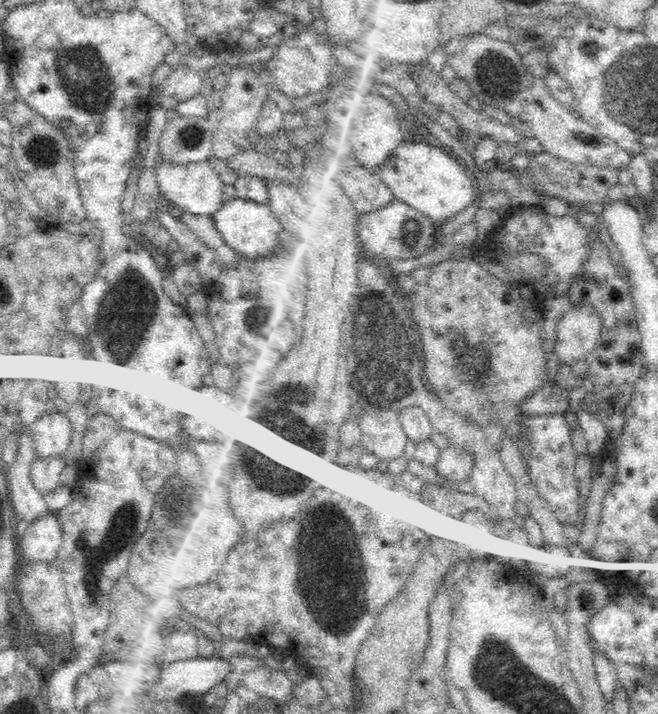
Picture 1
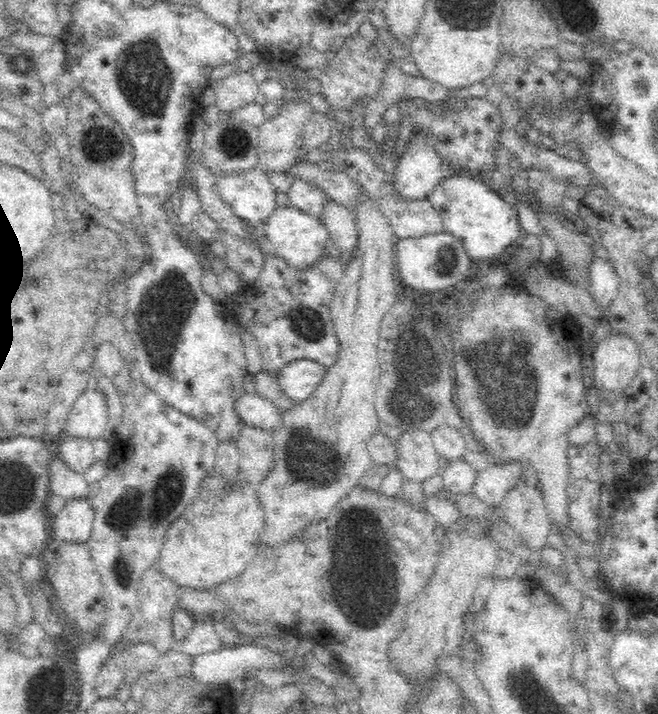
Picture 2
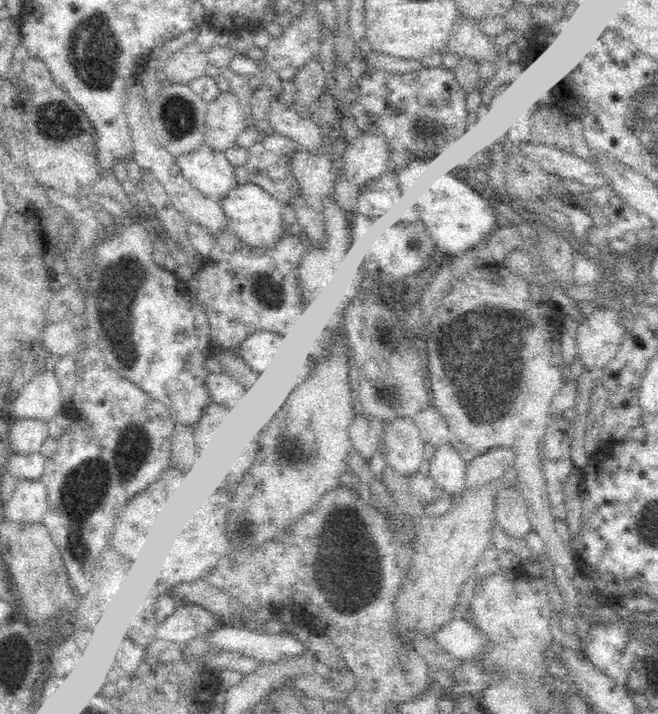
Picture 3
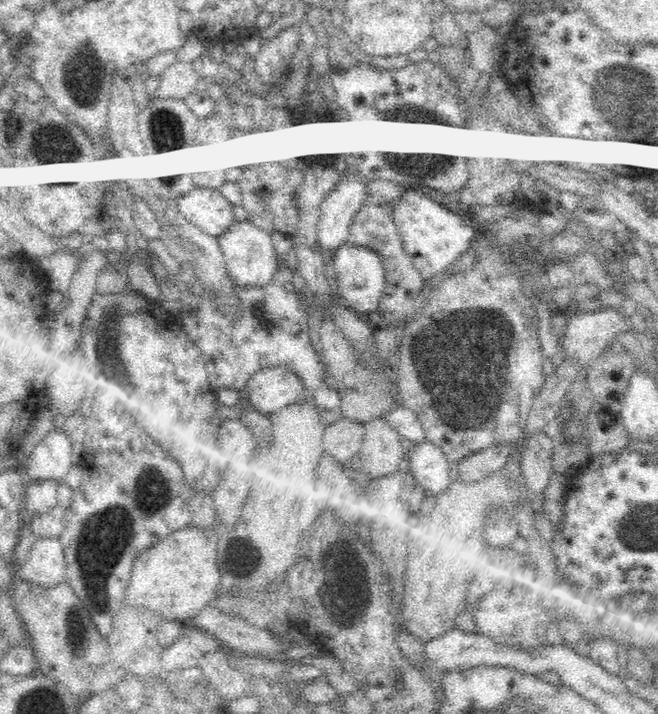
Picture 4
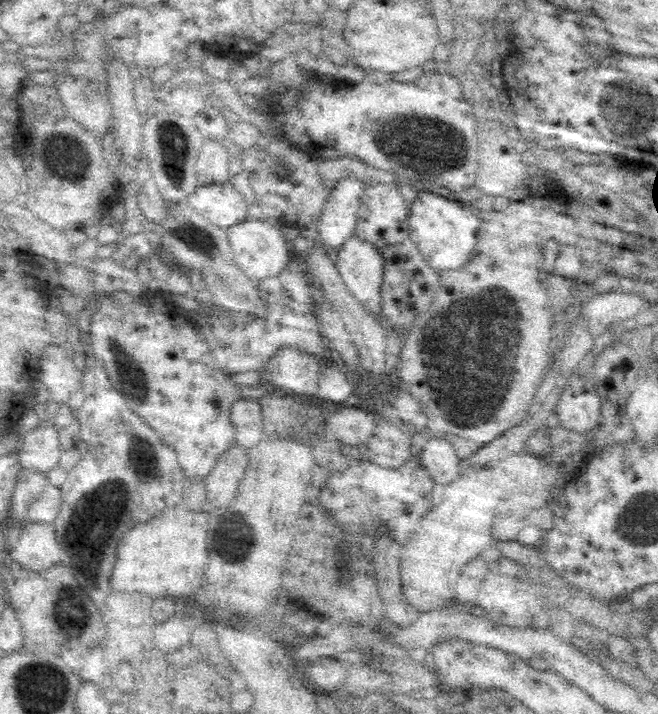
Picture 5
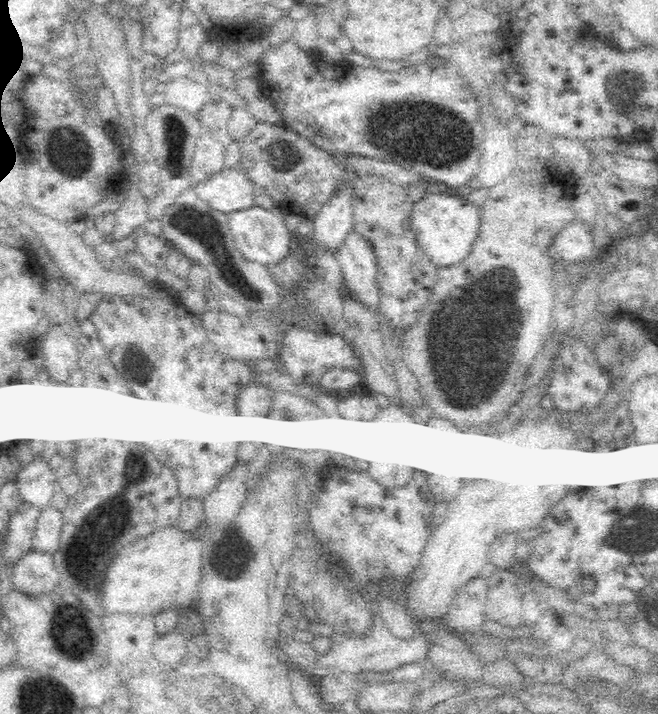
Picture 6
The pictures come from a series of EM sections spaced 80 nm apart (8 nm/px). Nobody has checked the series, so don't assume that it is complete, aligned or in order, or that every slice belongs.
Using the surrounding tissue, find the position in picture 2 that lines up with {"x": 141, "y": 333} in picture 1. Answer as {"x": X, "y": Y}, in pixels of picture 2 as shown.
{"x": 181, "y": 332}

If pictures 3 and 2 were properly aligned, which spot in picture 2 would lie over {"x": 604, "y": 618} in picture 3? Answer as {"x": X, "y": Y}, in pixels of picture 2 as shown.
{"x": 623, "y": 633}

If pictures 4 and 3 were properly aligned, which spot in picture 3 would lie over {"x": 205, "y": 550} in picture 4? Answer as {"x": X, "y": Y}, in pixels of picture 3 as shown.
{"x": 208, "y": 518}

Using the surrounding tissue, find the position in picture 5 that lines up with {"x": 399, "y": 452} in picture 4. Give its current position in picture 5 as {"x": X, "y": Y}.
{"x": 405, "y": 448}

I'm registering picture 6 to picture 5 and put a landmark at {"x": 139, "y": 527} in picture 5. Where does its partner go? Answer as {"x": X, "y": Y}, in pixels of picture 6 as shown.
{"x": 139, "y": 547}

